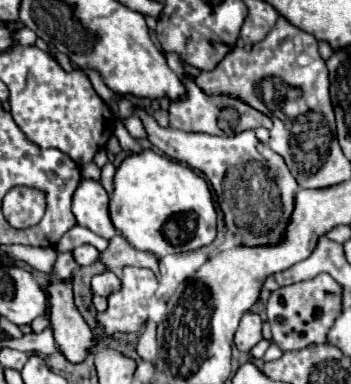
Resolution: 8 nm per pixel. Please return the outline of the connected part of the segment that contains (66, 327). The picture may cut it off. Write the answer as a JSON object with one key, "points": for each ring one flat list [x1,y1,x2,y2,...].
{"points":[[72,277,50,283,44,291,50,295,52,303,50,325,54,329,58,349,70,363,82,363,92,351,92,345,96,345,96,335,74,305]]}

